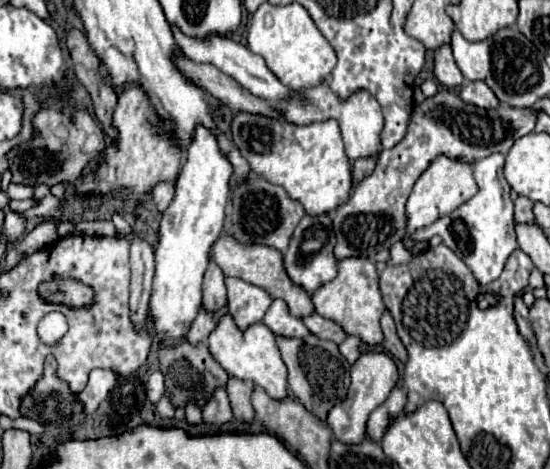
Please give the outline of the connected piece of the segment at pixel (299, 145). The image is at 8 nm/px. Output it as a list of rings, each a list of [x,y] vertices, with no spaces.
[[[236,113],[232,119],[232,141],[250,169],[272,183],[280,183],[292,199],[300,201],[310,215],[320,215],[348,203],[352,193],[352,163],[344,153],[338,121],[328,119],[312,125],[294,125],[288,121]]]

